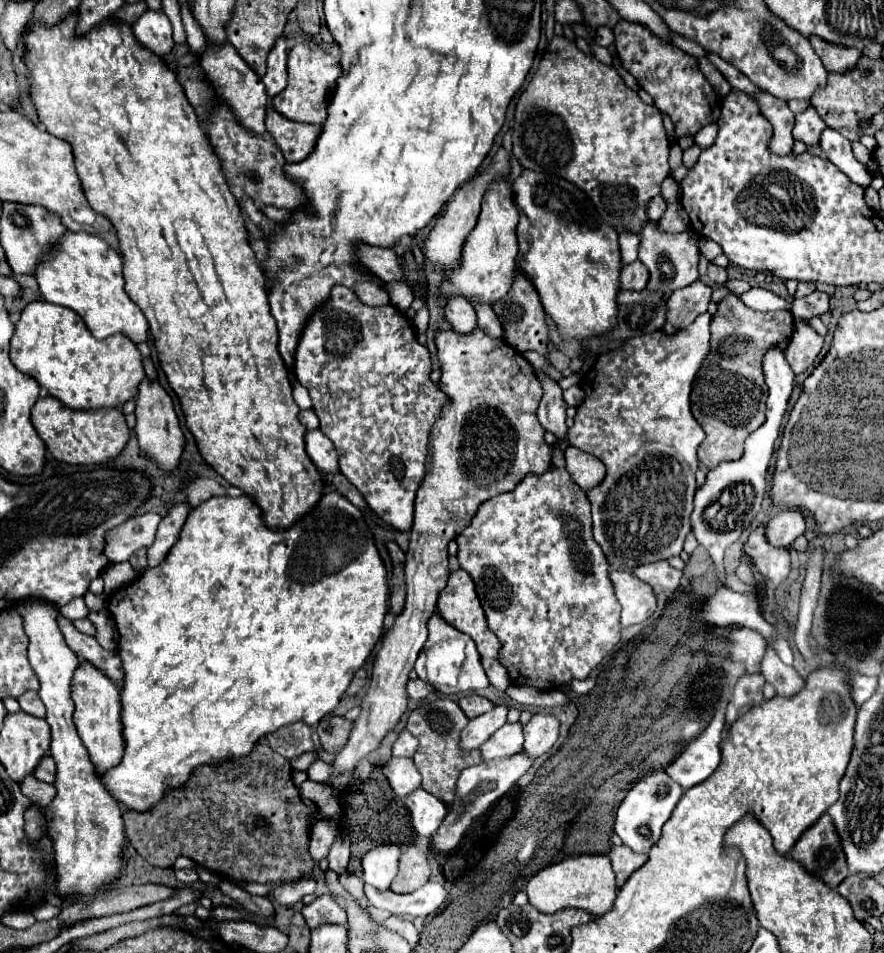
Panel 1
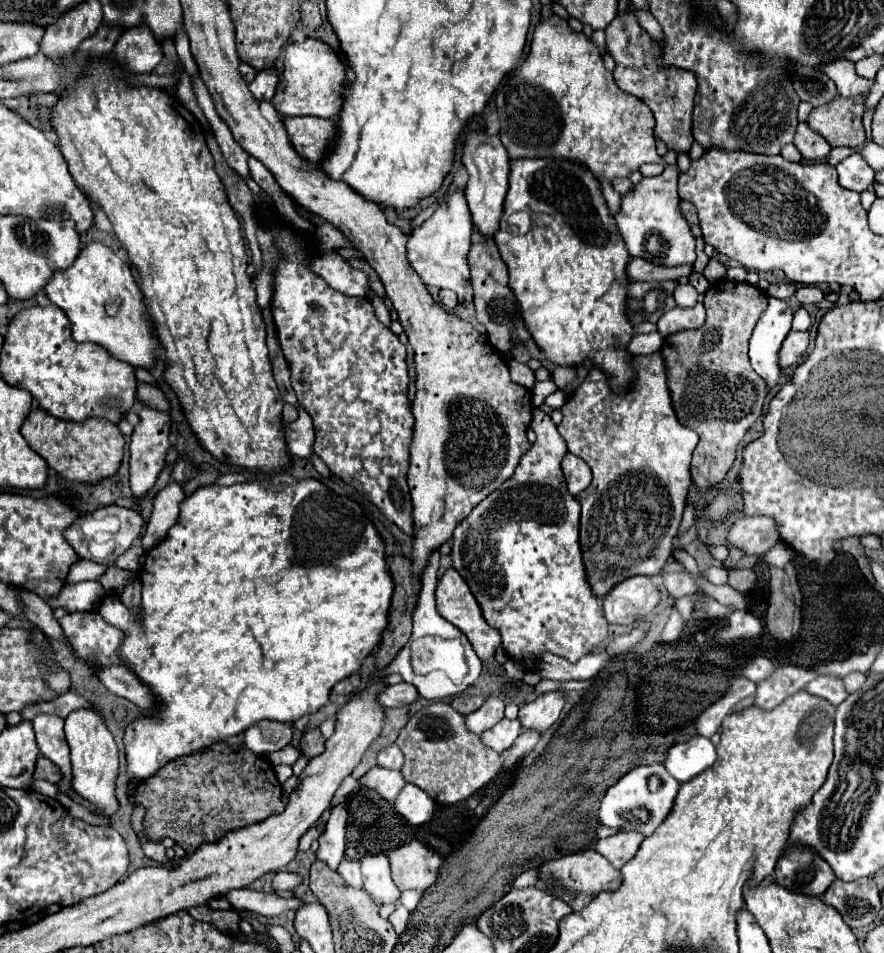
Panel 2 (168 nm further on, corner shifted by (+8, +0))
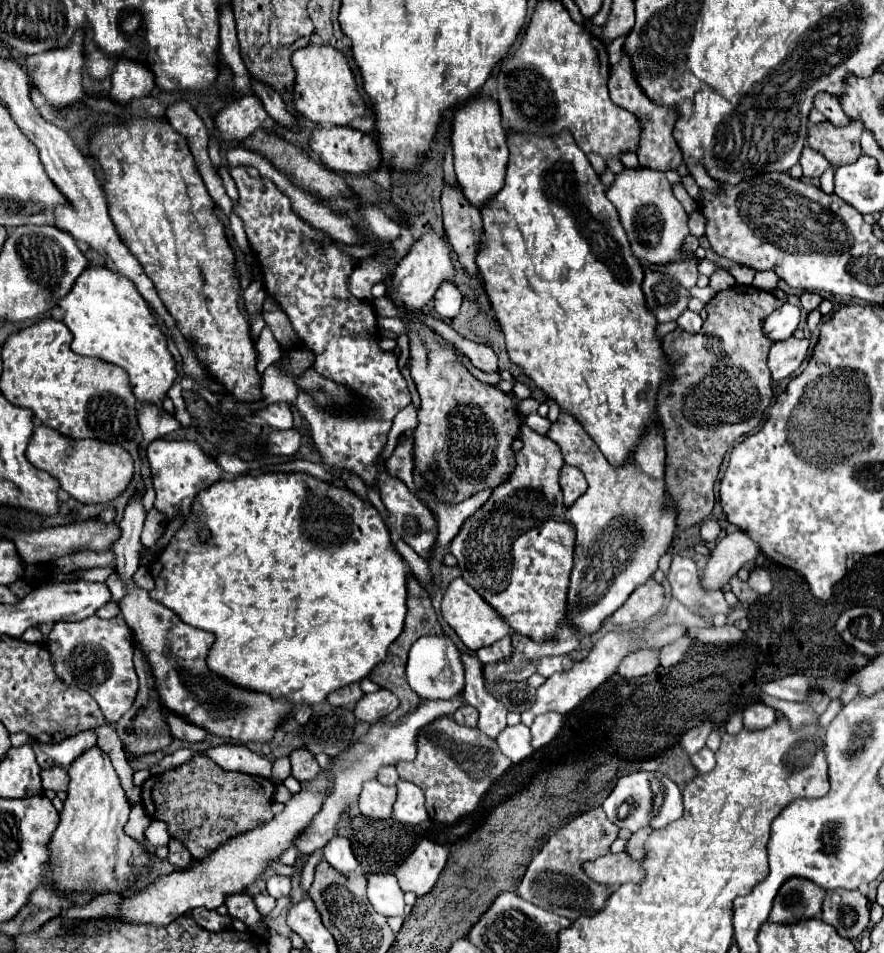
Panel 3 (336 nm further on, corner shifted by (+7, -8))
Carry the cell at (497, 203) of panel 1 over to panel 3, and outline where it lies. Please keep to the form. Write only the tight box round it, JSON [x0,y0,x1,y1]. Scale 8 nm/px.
[451,96,509,210]

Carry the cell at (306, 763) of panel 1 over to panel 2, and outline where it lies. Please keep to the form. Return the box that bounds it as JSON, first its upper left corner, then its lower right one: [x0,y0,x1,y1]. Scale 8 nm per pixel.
[270,746,300,766]

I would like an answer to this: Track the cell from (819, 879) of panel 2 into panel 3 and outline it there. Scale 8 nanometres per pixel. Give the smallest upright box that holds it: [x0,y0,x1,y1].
[769,878,827,924]

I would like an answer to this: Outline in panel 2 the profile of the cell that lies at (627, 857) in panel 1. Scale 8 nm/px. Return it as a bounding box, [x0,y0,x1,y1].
[596,832,644,868]

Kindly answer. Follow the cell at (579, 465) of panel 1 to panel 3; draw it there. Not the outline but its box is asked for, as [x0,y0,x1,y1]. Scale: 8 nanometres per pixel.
[559,466,587,506]

